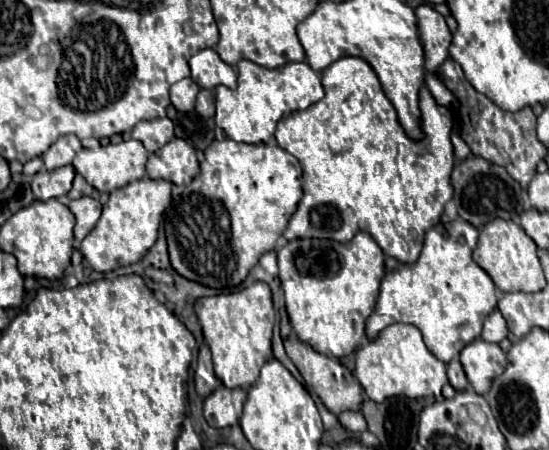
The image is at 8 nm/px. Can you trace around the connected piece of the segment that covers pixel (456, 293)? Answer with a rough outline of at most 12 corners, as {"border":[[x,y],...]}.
{"border":[[435,225],[381,281],[365,333],[409,323],[449,363],[497,307],[479,231]]}

